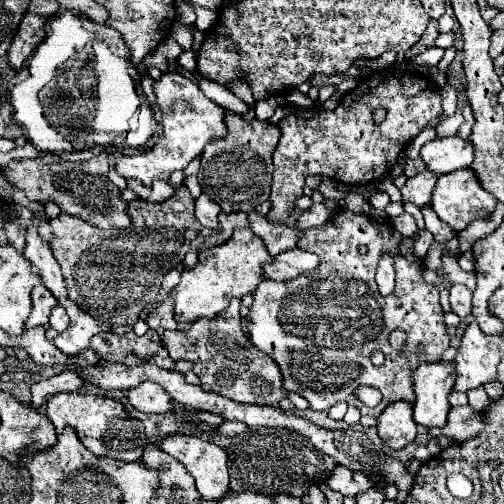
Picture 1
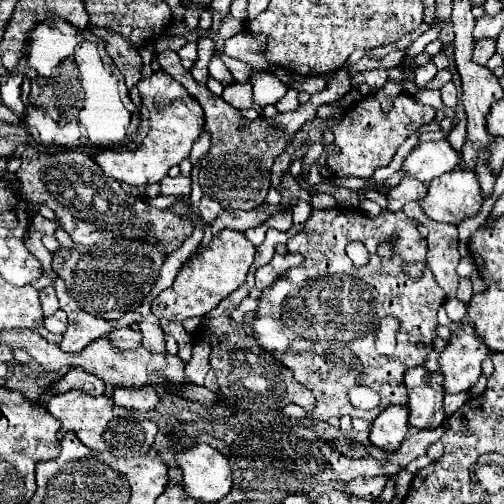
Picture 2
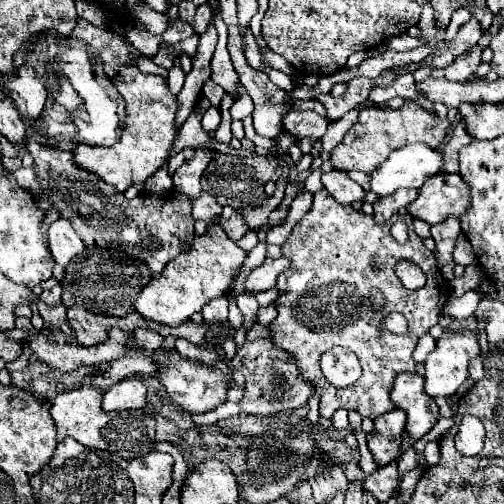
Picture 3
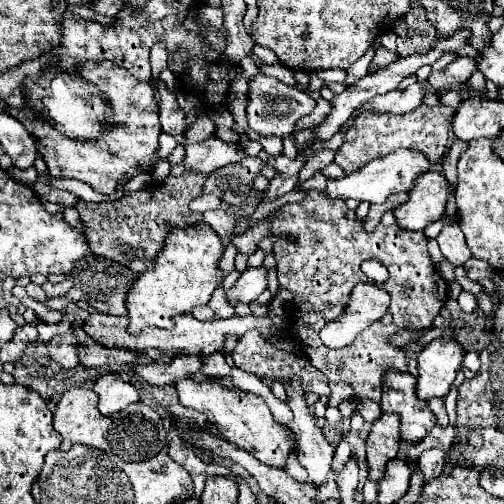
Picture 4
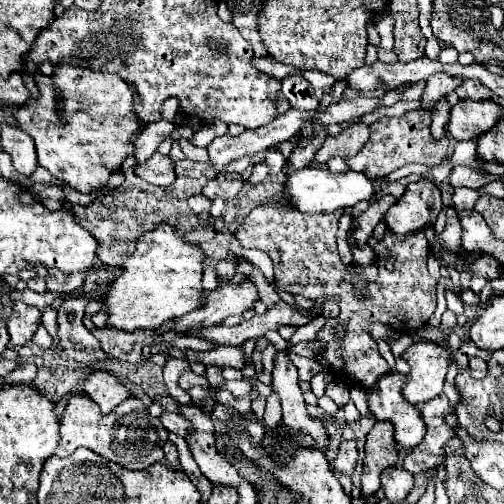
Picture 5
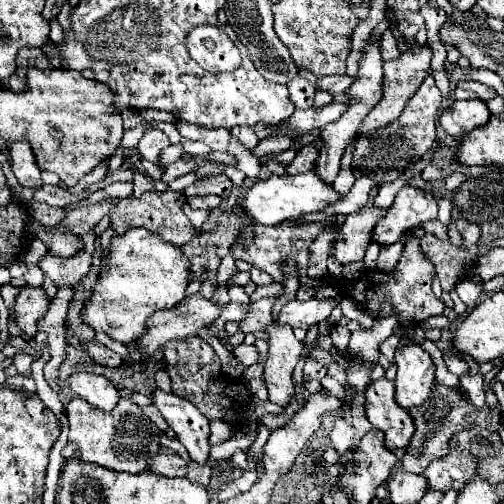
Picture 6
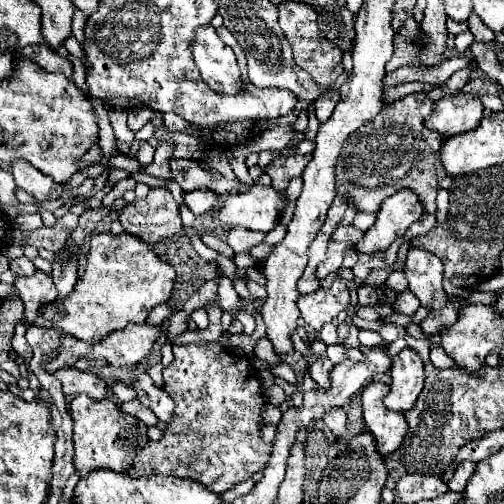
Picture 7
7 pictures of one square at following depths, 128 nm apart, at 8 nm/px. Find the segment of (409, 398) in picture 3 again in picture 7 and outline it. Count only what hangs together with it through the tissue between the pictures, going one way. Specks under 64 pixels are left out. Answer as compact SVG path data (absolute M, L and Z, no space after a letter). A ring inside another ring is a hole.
M370 382L362 392L362 410L368 430L374 434L378 452L394 452L408 434L408 424L402 412L388 410L384 406L384 396L390 392L388 384Z

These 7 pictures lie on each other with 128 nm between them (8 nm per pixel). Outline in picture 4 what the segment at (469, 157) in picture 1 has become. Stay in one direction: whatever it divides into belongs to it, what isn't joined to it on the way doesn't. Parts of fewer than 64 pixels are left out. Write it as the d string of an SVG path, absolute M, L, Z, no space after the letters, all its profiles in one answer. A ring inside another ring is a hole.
M398 148L394 152L390 152L388 156L384 158L376 158L376 160L370 160L368 164L364 164L358 172L352 172L344 178L336 178L336 180L328 180L328 188L326 188L326 194L332 196L332 198L342 198L342 200L348 200L348 198L354 198L354 200L364 200L364 202L384 202L390 194L396 194L396 192L410 192L414 188L414 182L420 174L428 172L430 170L430 160L424 152L418 152L418 150L406 150L406 148Z

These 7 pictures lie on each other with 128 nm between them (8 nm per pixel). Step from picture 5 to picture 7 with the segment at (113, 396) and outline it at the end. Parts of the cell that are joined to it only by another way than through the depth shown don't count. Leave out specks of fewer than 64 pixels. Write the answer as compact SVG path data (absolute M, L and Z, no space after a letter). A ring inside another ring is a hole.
M60 368L54 372L54 376L62 382L62 390L66 396L88 394L92 400L104 400L108 394L106 382L92 372L82 372L76 368Z

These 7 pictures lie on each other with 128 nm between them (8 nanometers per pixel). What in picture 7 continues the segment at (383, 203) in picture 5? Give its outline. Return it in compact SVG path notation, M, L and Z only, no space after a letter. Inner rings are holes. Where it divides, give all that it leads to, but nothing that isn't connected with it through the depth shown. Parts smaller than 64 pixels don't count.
M352 224L350 226L338 226L338 230L330 238L326 260L316 268L316 278L318 280L324 280L330 272L336 272L342 266L342 260L344 260L346 250L356 252L356 242L364 234L366 234L364 230L358 230Z

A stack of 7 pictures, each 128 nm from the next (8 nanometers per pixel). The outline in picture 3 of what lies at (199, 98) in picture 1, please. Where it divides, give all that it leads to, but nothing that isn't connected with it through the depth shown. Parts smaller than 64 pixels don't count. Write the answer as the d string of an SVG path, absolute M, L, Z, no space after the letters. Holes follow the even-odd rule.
M122 66L112 80L126 100L128 114L120 142L110 148L90 148L88 144L78 144L74 156L82 168L96 172L108 184L116 186L120 192L126 192L132 184L146 182L172 154L172 146L178 138L176 112L180 104L178 96L170 92L168 82L162 76L142 74L132 66Z

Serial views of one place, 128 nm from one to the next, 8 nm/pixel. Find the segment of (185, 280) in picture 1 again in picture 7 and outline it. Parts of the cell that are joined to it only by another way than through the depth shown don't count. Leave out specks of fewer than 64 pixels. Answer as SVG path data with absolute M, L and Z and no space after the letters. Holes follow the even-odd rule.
M96 234L90 240L86 274L78 280L68 298L58 298L52 304L40 308L36 324L58 328L64 334L72 334L94 344L108 334L126 328L128 322L144 322L154 306L164 304L172 296L174 280L174 266L162 260L154 248L142 242L136 234Z

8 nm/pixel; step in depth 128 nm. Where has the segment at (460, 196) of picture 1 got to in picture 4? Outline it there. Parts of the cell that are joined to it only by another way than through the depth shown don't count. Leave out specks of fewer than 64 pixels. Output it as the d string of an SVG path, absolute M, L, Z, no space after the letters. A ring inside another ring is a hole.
M426 172L408 194L408 202L394 210L396 224L408 230L424 230L428 224L440 220L446 210L446 198L452 186L438 172Z

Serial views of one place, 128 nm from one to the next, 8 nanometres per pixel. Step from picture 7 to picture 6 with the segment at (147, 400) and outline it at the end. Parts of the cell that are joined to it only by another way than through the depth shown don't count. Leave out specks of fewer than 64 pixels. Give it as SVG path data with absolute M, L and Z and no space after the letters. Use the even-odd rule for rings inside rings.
M156 390L152 402L166 418L170 428L176 432L176 438L184 444L190 458L200 466L208 464L210 460L208 418L192 402L176 394L166 394L162 390Z

